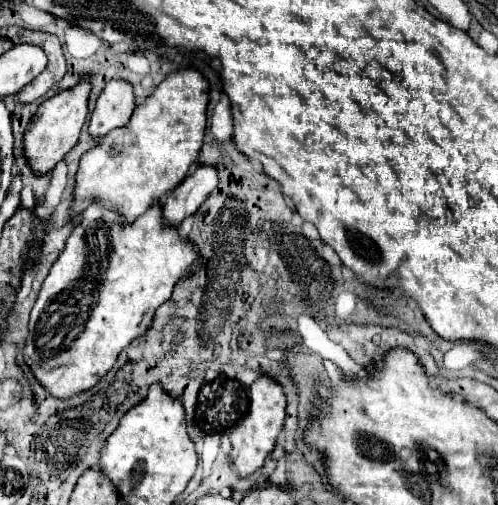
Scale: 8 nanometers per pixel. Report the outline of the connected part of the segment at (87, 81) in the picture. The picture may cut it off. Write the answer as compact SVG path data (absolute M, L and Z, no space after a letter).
M83 76L73 88L61 90L59 94L47 98L31 118L25 132L25 156L37 174L49 172L77 144L85 118L89 114L89 94L91 94L91 78Z

